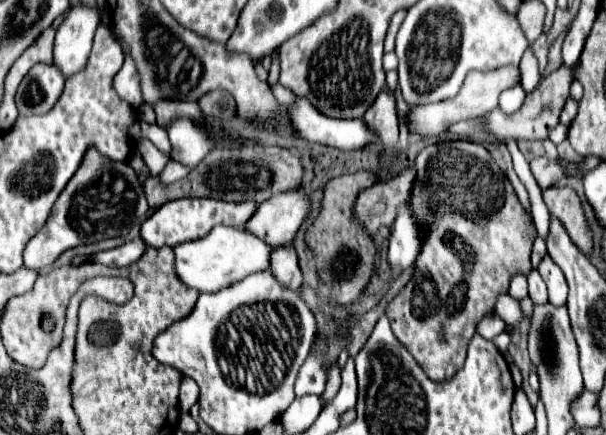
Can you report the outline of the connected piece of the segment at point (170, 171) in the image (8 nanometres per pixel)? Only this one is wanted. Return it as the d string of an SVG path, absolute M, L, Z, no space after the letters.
M168 161L168 165L166 165L164 171L160 173L160 183L162 183L162 185L170 185L170 183L186 177L188 173L190 173L188 167L184 167L184 165L176 163L176 161Z

